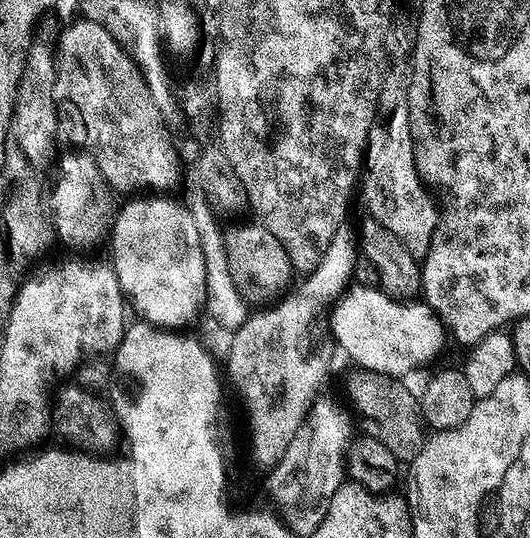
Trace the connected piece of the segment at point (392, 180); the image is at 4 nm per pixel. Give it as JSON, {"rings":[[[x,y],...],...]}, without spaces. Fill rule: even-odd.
{"rings":[[[401,101],[389,111],[389,116],[374,123],[369,134],[369,148],[365,151],[363,174],[359,180],[359,199],[365,202],[368,218],[379,221],[383,229],[391,229],[399,241],[415,256],[423,257],[429,252],[443,215],[437,211],[430,190],[417,171],[415,149],[409,124],[409,104]]]}

